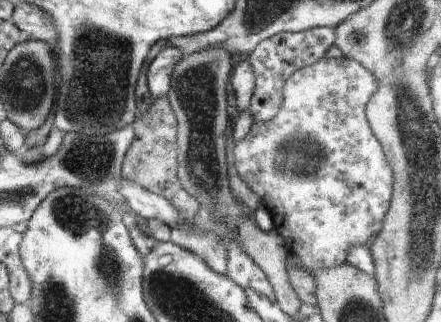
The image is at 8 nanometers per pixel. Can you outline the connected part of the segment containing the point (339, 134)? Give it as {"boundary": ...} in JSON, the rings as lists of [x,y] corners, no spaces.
{"boundary":[[[345,56],[340,58],[323,57],[312,65],[296,70],[290,77],[287,77],[282,88],[282,103],[275,118],[267,122],[254,121],[245,138],[236,141],[234,156],[239,176],[259,196],[263,206],[269,210],[274,229],[285,240],[292,261],[303,269],[314,271],[315,269],[327,269],[345,263],[349,250],[353,249],[355,245],[370,244],[382,227],[384,216],[391,204],[393,174],[392,168],[385,160],[383,147],[377,142],[377,137],[373,136],[373,131],[366,117],[366,104],[377,90],[379,90],[379,82],[376,82],[376,78],[362,63]]]}

